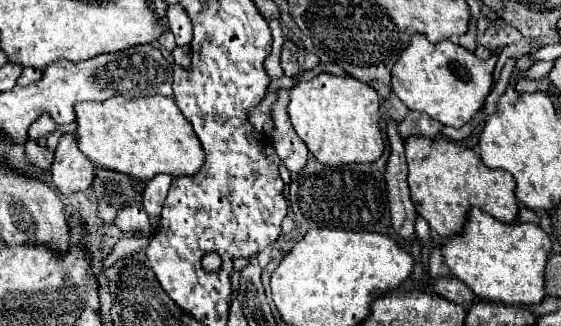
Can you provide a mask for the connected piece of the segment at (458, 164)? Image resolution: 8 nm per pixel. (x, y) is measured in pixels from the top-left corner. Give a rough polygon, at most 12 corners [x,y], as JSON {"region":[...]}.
{"region":[[445,138],[405,140],[415,210],[461,234],[477,206],[515,222],[515,178]]}

